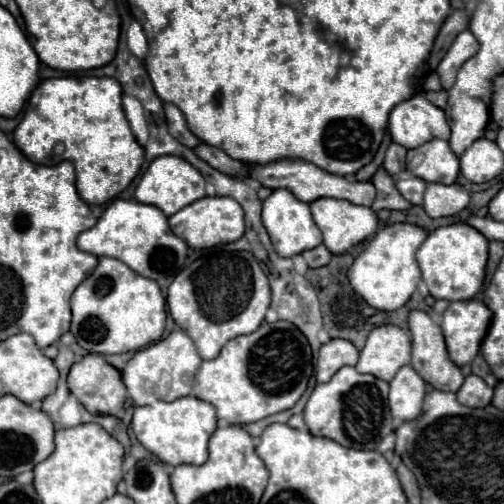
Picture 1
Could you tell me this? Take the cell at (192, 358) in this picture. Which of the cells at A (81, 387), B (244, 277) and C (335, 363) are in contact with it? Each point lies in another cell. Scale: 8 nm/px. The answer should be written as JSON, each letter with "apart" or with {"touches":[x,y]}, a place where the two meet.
{"A":{"touches":[122,380]},"B":{"touches":[191,340]},"C":"apart"}

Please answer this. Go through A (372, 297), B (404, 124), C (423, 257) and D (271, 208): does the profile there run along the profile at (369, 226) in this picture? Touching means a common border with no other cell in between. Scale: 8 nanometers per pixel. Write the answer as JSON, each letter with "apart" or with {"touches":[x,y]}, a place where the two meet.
{"A":{"touches":[372,235]},"B":"apart","C":"apart","D":{"touches":[315,223]}}

